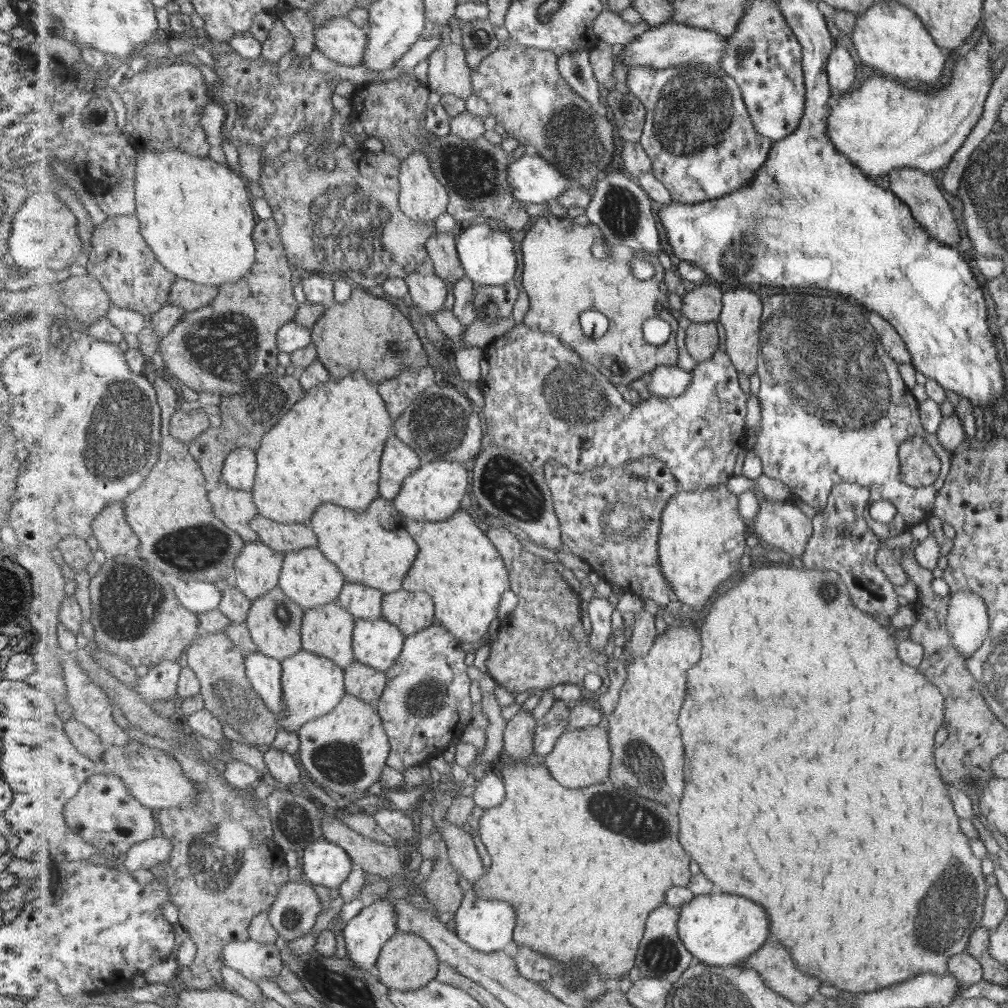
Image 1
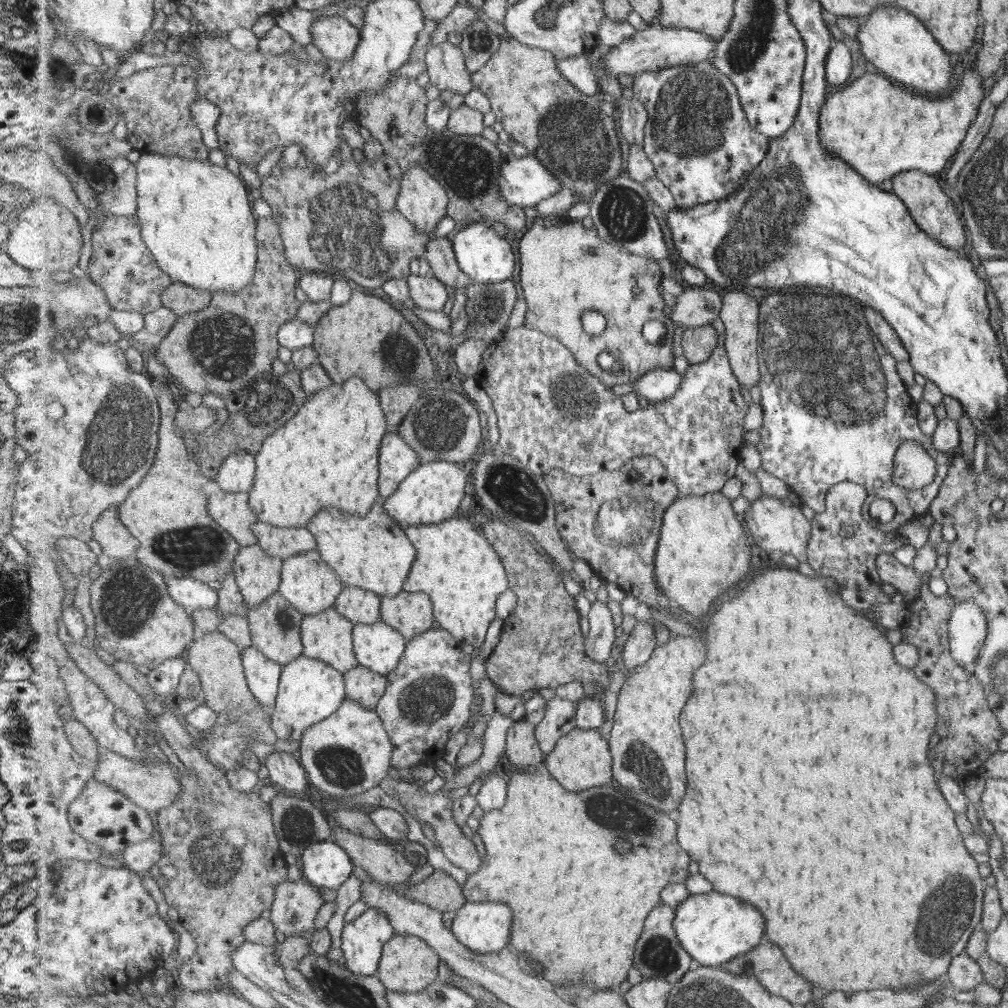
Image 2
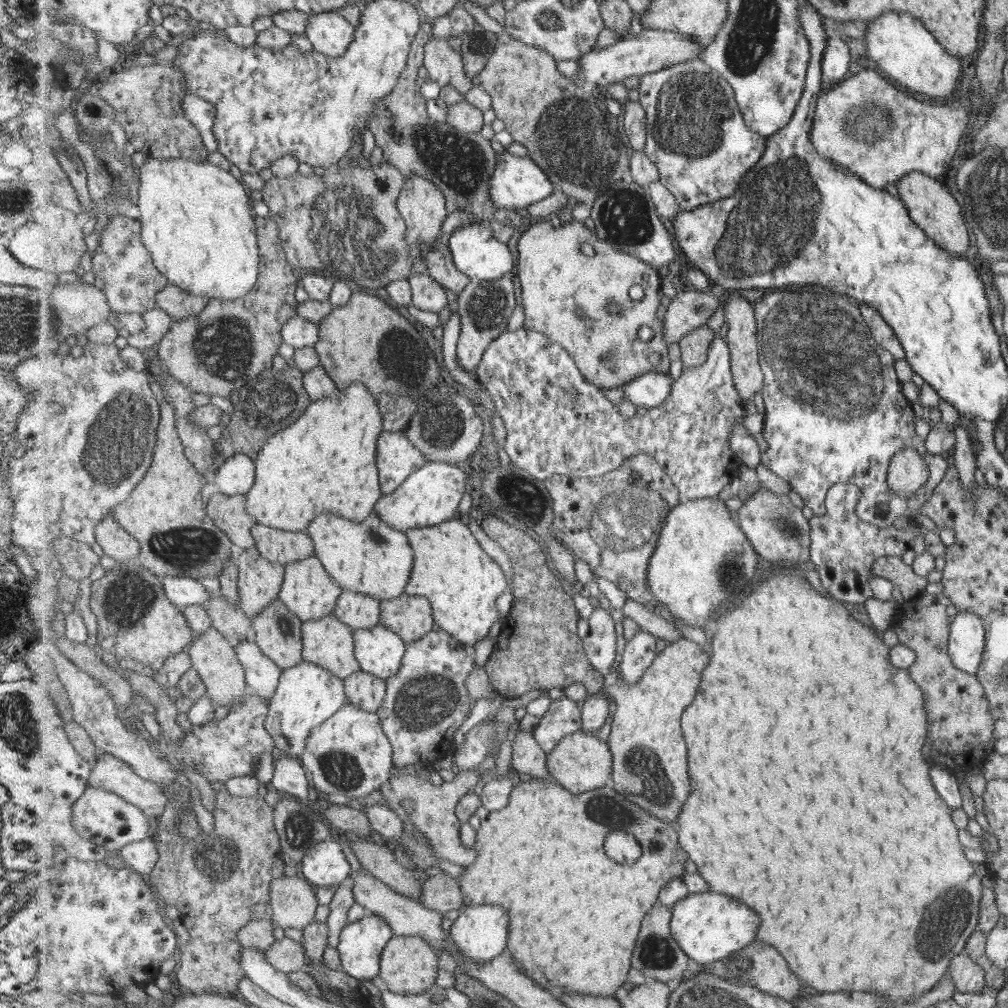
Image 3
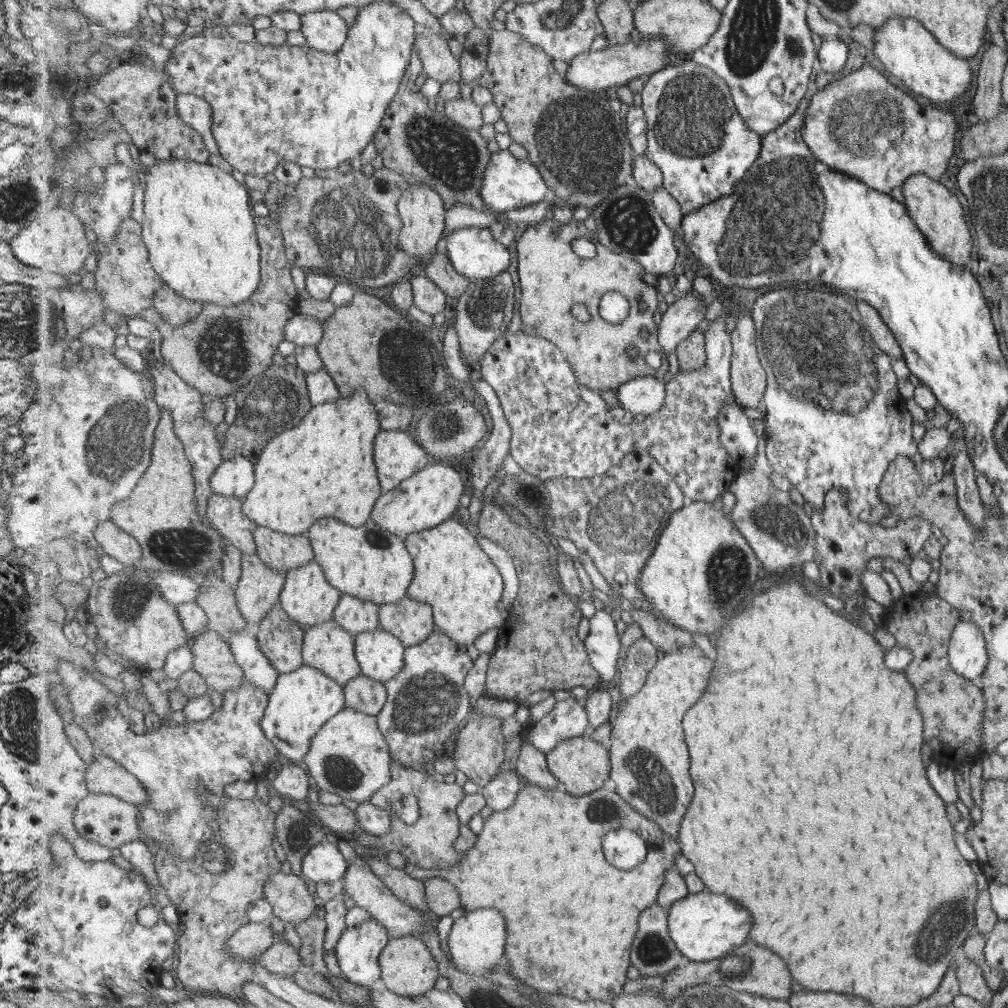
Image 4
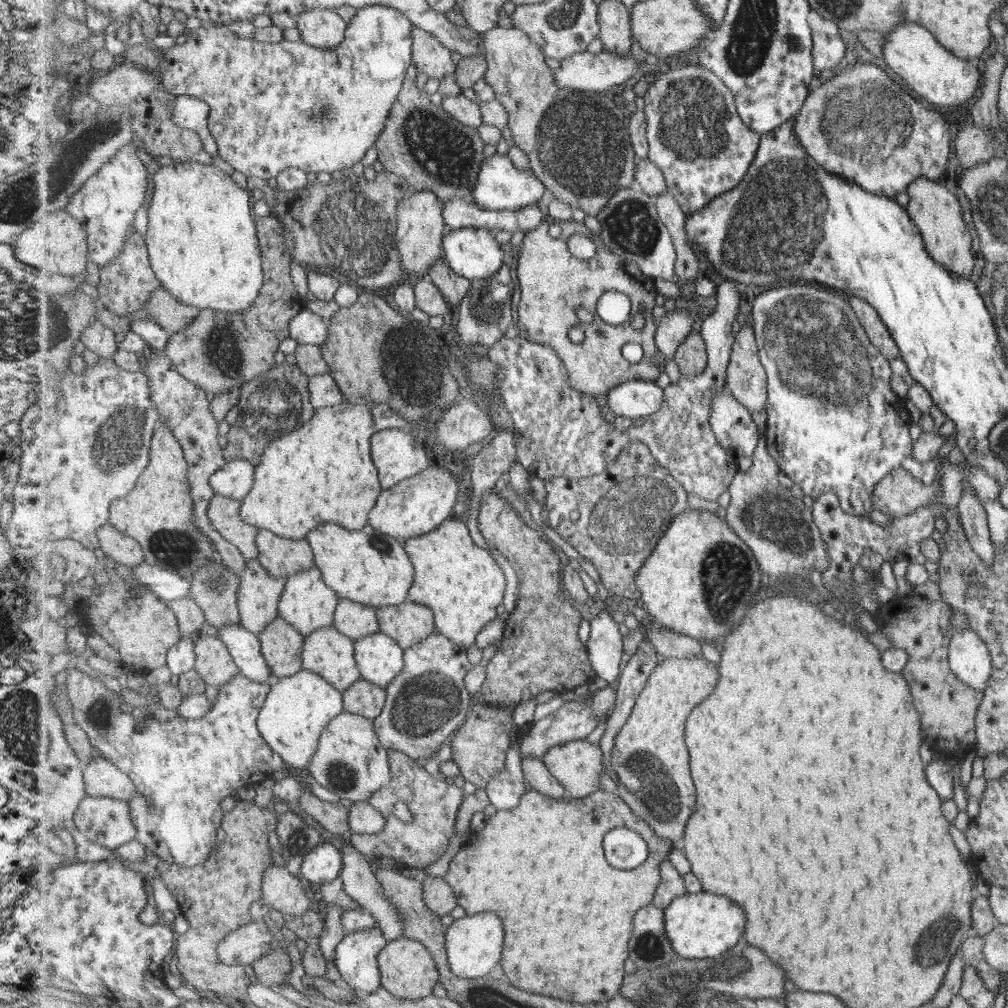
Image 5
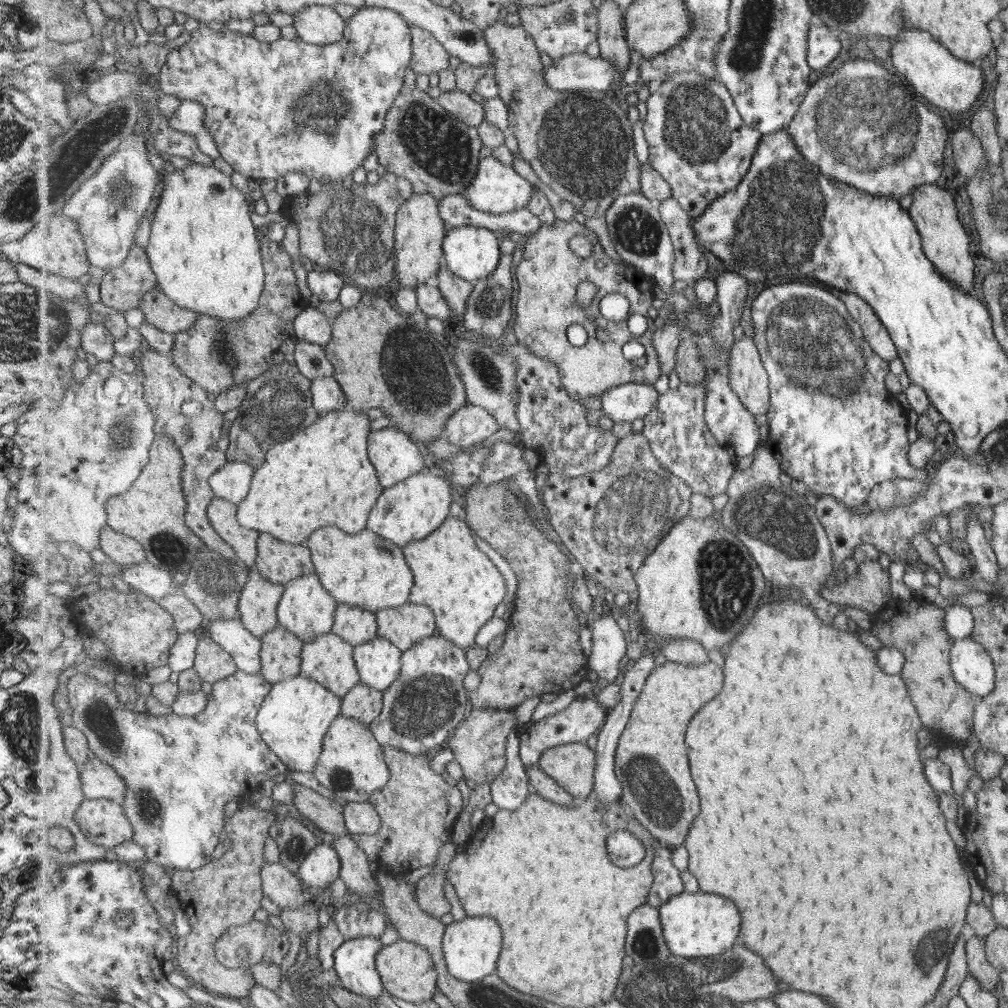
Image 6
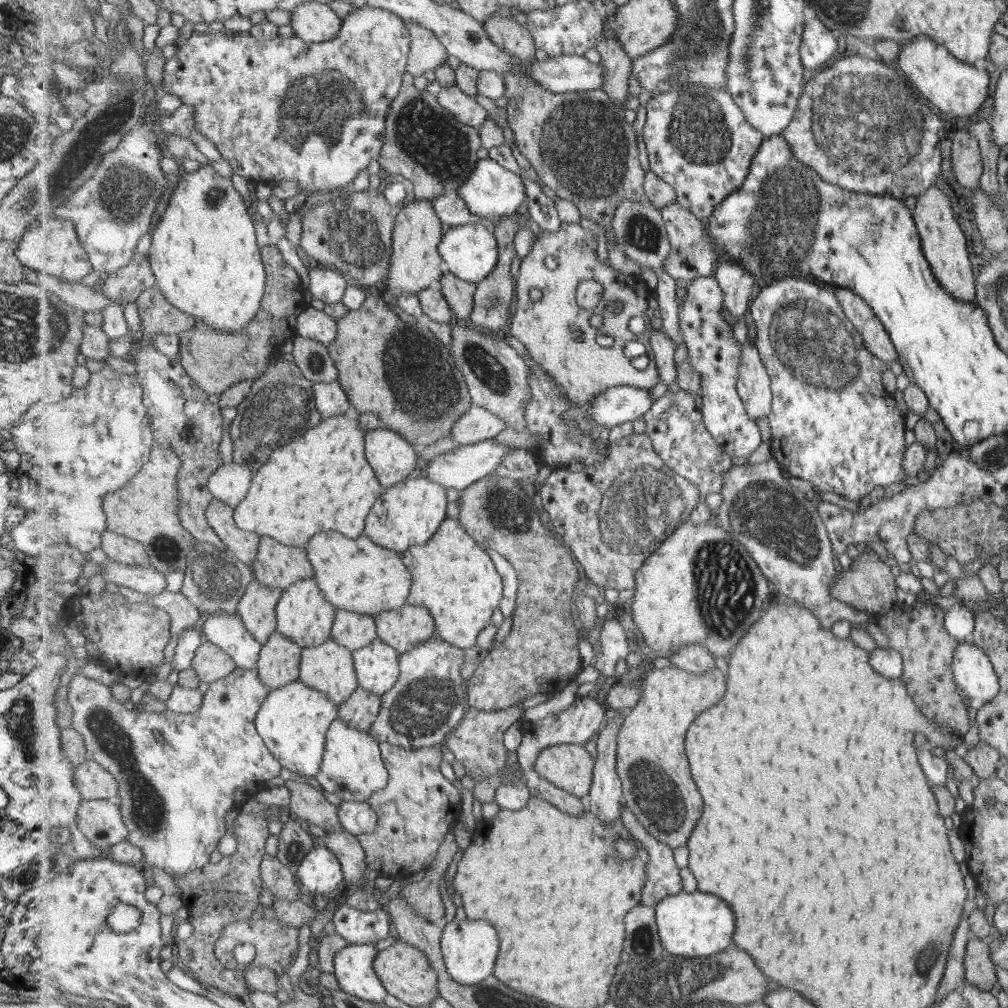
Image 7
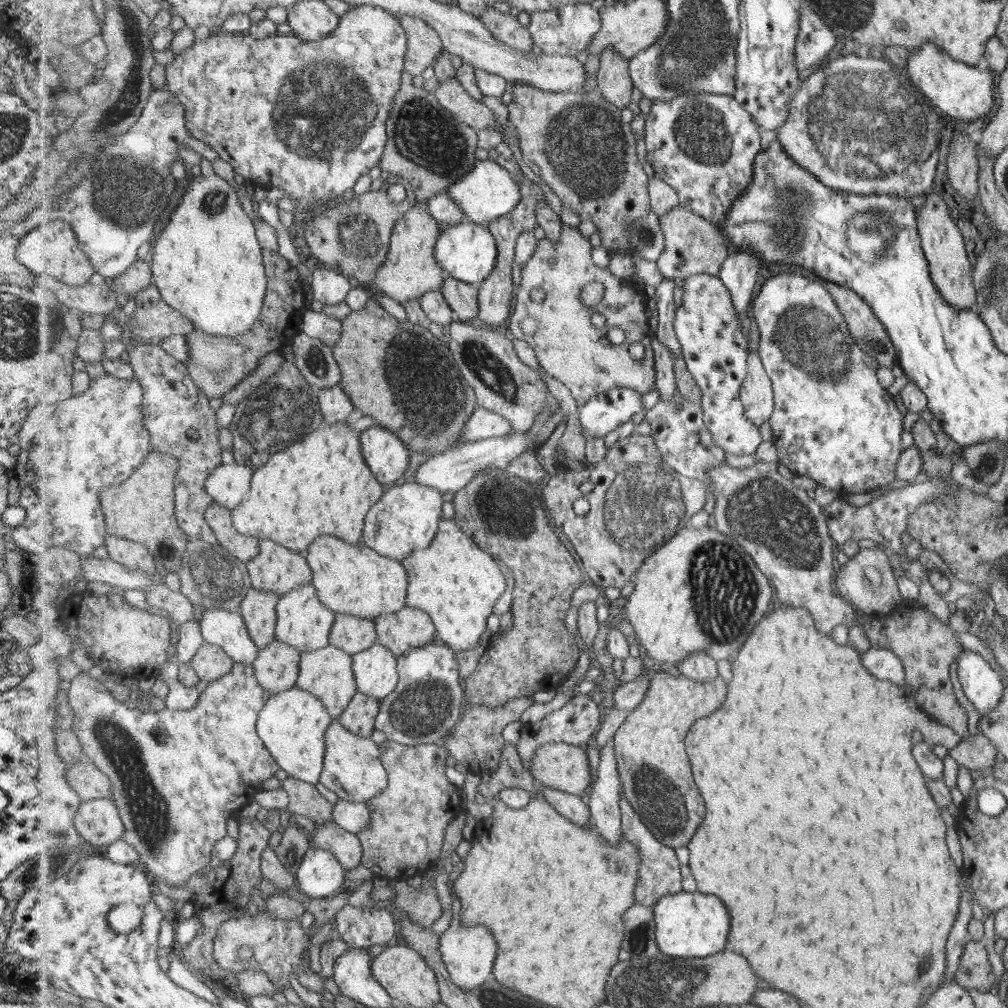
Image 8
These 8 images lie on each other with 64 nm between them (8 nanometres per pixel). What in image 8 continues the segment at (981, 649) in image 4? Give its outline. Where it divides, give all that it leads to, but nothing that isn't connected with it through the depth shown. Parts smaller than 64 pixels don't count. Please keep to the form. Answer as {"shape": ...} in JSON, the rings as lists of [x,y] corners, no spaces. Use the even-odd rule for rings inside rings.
{"shape":[[[961,649],[955,659],[955,666],[961,690],[981,718],[998,705],[1003,692],[1001,680],[977,652]]]}

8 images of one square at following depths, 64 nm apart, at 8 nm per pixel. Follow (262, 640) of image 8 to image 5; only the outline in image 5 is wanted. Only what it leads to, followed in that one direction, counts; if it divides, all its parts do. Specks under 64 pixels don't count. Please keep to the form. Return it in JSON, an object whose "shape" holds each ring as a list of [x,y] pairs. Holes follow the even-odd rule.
{"shape":[[[249,559],[237,593],[242,626],[261,634],[280,615],[279,603],[286,589],[285,577],[272,575],[257,559]]]}

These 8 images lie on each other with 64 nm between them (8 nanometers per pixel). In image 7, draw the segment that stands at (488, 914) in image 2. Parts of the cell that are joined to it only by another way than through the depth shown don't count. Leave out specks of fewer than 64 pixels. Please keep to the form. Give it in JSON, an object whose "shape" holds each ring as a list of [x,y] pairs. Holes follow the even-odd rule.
{"shape":[[[466,918],[464,921],[442,922],[442,953],[446,961],[448,973],[463,985],[479,984],[494,974],[501,942],[499,932],[489,920]]]}

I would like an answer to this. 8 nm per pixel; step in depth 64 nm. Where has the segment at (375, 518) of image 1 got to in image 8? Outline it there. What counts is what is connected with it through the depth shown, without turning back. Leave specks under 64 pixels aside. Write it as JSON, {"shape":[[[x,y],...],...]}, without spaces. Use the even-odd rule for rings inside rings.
{"shape":[[[321,536],[311,544],[311,550],[305,555],[310,567],[314,570],[312,582],[318,590],[319,598],[337,615],[349,614],[349,616],[357,616],[357,618],[375,622],[379,616],[399,612],[406,605],[408,586],[410,585],[410,576],[406,566],[397,559],[379,554],[379,551],[367,546],[364,540],[355,544],[342,538],[335,538],[335,536]]]}

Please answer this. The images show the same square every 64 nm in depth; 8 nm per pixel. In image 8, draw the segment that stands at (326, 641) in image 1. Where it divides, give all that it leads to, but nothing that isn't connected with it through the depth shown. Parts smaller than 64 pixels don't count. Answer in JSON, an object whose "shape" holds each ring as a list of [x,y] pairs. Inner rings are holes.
{"shape":[[[330,645],[321,650],[305,652],[302,654],[300,676],[296,686],[301,690],[315,694],[321,702],[326,704],[328,711],[334,718],[333,721],[337,721],[344,714],[347,705],[358,694],[353,666],[354,660],[351,654],[337,648],[337,646]]]}

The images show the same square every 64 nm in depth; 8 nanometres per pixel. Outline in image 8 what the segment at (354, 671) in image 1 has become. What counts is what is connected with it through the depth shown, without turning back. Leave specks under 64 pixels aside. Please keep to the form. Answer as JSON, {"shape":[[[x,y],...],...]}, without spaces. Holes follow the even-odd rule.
{"shape":[[[358,692],[338,720],[351,732],[362,737],[369,737],[375,729],[380,709],[380,700],[367,696],[363,692]]]}

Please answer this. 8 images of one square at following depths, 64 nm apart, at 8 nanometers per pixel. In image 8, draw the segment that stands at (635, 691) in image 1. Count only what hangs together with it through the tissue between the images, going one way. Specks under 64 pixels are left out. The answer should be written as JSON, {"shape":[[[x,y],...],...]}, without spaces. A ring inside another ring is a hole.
{"shape":[[[655,668],[650,673],[651,686],[647,696],[641,704],[628,712],[627,719],[618,728],[613,737],[616,758],[618,759],[618,771],[623,784],[623,791],[628,801],[634,806],[641,820],[647,828],[666,845],[673,848],[688,847],[694,837],[695,830],[705,820],[705,800],[693,780],[691,762],[685,750],[685,738],[689,728],[703,716],[713,714],[727,698],[727,684],[719,676],[713,682],[697,682],[685,676],[673,676],[669,672],[662,672]]]}

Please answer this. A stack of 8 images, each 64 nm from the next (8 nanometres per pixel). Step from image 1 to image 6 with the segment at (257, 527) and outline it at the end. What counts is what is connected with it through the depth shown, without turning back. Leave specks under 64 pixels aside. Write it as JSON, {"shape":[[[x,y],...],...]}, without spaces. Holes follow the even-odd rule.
{"shape":[[[260,533],[256,565],[266,579],[283,584],[316,571],[309,546],[286,543],[271,533]]]}

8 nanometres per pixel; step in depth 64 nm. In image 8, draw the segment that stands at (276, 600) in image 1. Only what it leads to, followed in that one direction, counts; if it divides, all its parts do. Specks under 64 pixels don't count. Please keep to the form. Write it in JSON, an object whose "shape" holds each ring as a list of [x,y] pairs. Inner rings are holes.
{"shape":[[[277,639],[271,642],[253,665],[259,684],[273,696],[294,688],[299,681],[302,654],[297,648]]]}

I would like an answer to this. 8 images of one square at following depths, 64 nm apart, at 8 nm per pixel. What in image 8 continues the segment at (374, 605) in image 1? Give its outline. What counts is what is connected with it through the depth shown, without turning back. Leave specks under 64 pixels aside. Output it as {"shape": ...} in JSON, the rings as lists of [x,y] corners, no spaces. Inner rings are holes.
{"shape":[[[338,614],[331,632],[330,645],[351,654],[369,650],[378,643],[376,624],[372,620]]]}

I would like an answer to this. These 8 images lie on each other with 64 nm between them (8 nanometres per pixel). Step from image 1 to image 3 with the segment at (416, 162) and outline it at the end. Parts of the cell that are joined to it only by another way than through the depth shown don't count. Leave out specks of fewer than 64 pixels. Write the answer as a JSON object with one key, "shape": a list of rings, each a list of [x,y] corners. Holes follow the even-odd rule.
{"shape":[[[419,174],[408,178],[407,188],[407,190],[403,190],[401,198],[399,198],[399,211],[408,226],[406,240],[411,244],[417,243],[419,246],[423,246],[424,250],[427,251],[431,244],[440,240],[438,236],[443,228],[443,223],[449,217],[446,206],[447,198],[437,185],[427,178],[419,176]]]}

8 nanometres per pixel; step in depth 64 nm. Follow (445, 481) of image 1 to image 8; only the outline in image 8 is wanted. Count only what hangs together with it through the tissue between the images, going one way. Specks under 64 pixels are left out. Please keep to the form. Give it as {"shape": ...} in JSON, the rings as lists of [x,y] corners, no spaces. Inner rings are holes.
{"shape":[[[400,481],[388,487],[366,516],[364,542],[387,558],[403,562],[419,548],[429,548],[438,533],[443,516],[443,494],[435,487],[413,481]]]}

